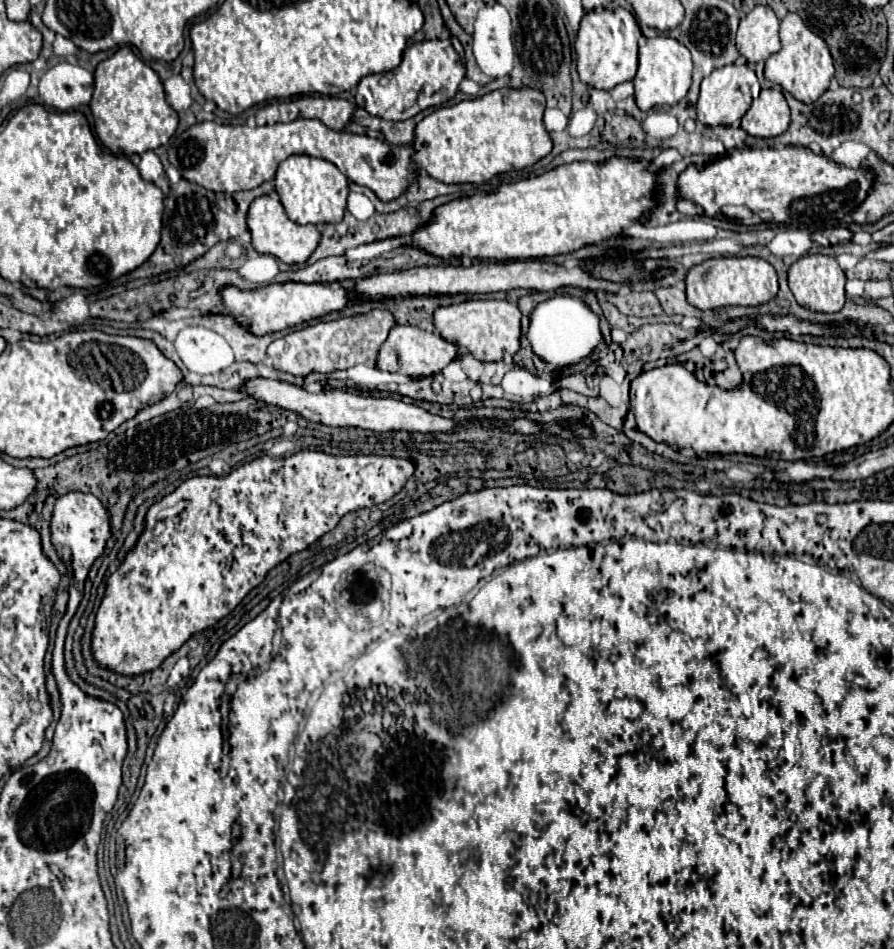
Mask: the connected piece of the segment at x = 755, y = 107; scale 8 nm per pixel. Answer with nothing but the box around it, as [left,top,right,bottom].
[742,88,790,138]

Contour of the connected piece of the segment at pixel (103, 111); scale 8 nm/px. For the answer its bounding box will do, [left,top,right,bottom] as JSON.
[90,46,178,156]

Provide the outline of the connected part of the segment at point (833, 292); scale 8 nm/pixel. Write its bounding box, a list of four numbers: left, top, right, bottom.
[788,254,846,312]

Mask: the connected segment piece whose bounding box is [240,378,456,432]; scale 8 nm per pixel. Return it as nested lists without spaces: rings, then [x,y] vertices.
[[[254,378],[254,380],[244,380],[240,392],[254,396],[256,400],[262,400],[266,404],[280,406],[284,410],[296,412],[308,422],[318,422],[326,426],[358,426],[366,430],[376,430],[376,432],[390,432],[390,430],[408,430],[408,432],[448,432],[456,426],[454,420],[440,418],[434,414],[428,414],[416,404],[406,404],[402,400],[394,398],[372,398],[372,396],[360,396],[352,394],[346,390],[336,390],[336,388],[326,388],[318,394],[304,390],[302,386],[282,382],[282,380],[272,380],[272,378]]]

